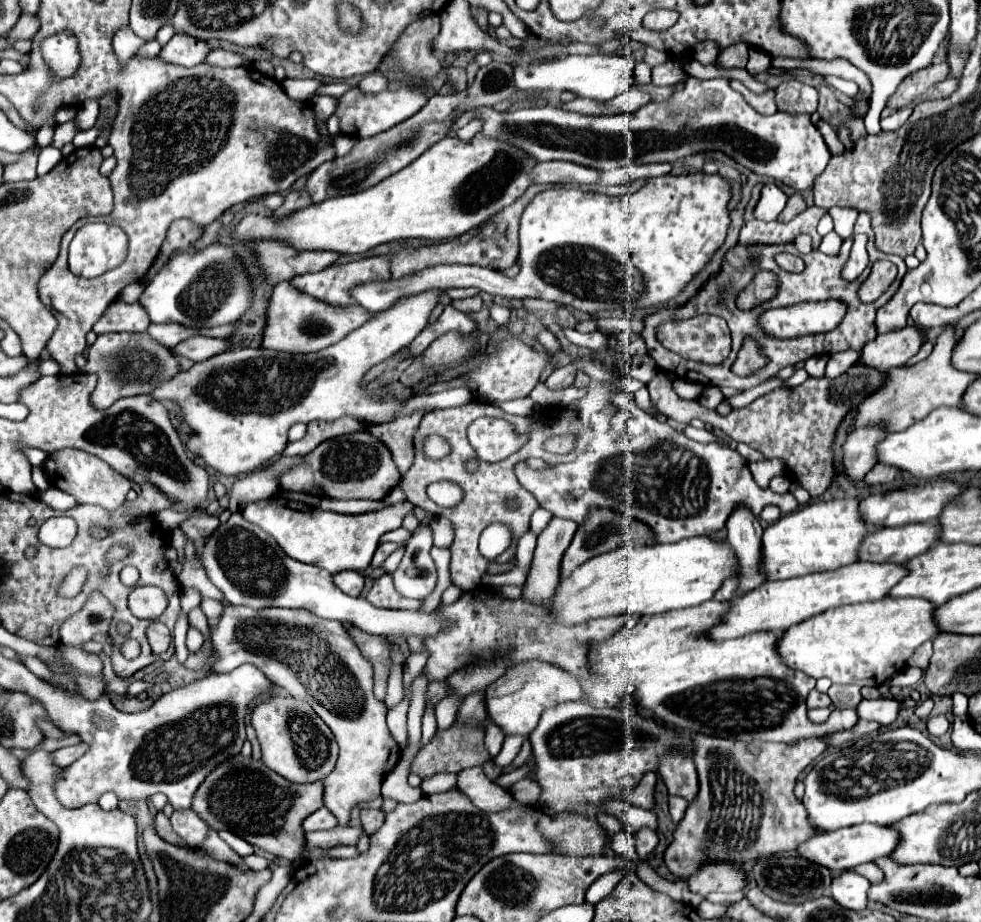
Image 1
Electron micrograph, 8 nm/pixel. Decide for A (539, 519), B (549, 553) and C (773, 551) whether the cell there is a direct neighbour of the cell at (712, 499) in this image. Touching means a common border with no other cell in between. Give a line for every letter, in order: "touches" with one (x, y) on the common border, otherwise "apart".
A: touches (546, 509)
B: touches (567, 518)
C: touches (791, 512)

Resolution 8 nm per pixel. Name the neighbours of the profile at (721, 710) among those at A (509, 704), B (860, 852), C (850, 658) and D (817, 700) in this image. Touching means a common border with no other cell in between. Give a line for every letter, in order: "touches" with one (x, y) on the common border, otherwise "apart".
A: touches (582, 689)
B: apart
C: touches (788, 666)
D: touches (807, 697)

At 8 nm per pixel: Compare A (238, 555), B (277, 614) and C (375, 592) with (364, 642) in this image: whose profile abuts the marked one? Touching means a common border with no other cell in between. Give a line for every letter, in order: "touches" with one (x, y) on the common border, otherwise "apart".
A: touches (368, 632)
B: touches (368, 661)
C: apart

